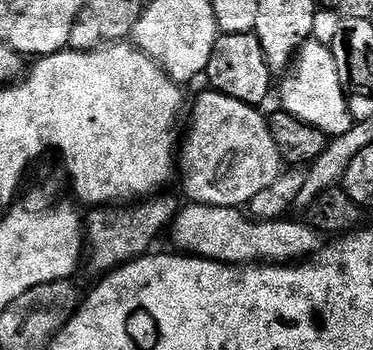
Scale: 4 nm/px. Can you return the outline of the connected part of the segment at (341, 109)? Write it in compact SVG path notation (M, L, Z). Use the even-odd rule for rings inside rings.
M309 39L300 46L294 66L283 76L284 84L279 84L279 106L286 113L306 121L306 125L316 127L329 137L346 133L354 122L350 106L350 95L346 90L346 79L338 69L338 61L331 47L322 45L316 39Z

